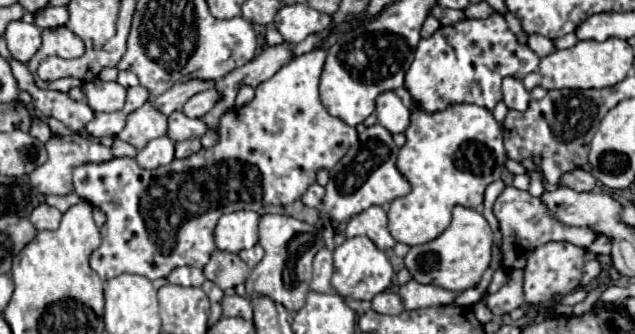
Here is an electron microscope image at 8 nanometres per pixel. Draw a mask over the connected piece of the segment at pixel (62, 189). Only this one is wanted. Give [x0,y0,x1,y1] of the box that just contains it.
[29,135,113,195]

